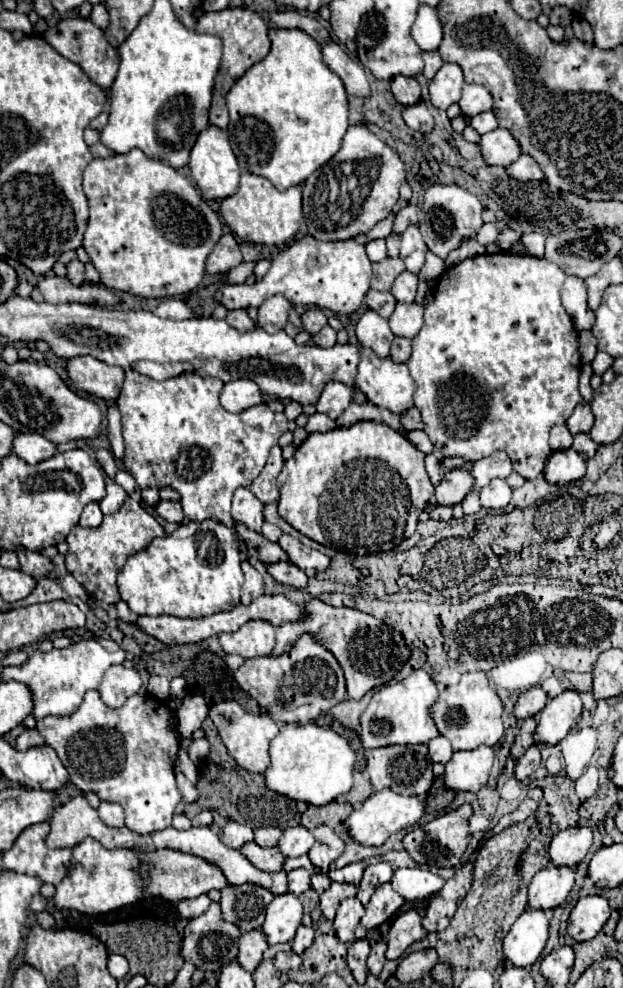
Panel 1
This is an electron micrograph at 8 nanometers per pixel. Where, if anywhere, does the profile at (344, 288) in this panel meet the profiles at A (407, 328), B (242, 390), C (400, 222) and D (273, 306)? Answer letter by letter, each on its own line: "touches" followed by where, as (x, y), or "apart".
A: apart
B: apart
C: apart
D: touches (275, 294)

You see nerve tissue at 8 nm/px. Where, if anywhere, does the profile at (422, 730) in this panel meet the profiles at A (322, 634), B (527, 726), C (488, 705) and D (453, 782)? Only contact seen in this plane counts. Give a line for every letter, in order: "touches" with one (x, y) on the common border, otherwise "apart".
A: touches (383, 685)
B: apart
C: touches (431, 716)
D: apart

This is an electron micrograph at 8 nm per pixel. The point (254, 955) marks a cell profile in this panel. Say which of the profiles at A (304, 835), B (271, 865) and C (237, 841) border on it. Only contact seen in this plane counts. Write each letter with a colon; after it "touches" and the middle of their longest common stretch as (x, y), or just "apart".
A: apart
B: apart
C: apart

